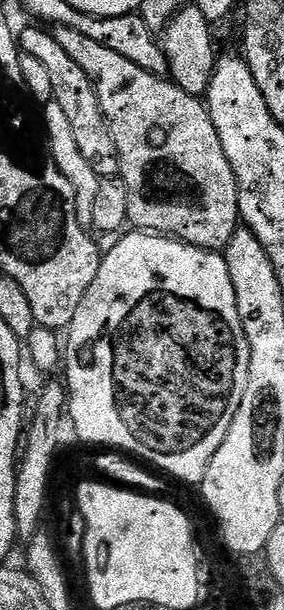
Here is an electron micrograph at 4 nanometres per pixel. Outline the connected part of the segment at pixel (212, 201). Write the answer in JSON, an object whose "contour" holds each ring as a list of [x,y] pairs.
{"contour":[[[56,27],[53,31],[57,45],[85,69],[89,81],[95,84],[101,113],[113,133],[113,141],[119,154],[119,175],[129,189],[129,223],[132,228],[200,247],[202,251],[222,252],[229,245],[233,233],[239,230],[239,182],[221,149],[221,137],[207,111],[206,102],[198,95],[185,93],[170,78],[145,73],[141,65],[105,49],[97,41],[77,33],[73,29]]]}

